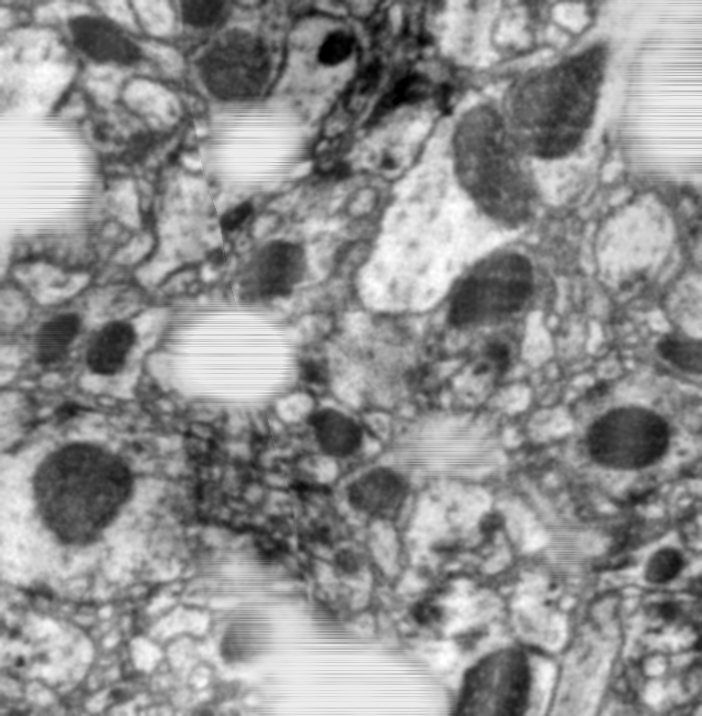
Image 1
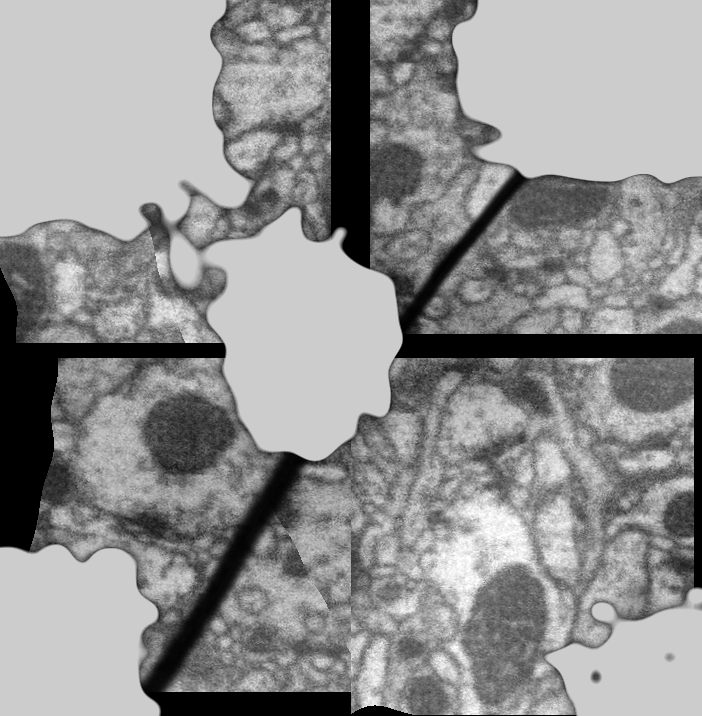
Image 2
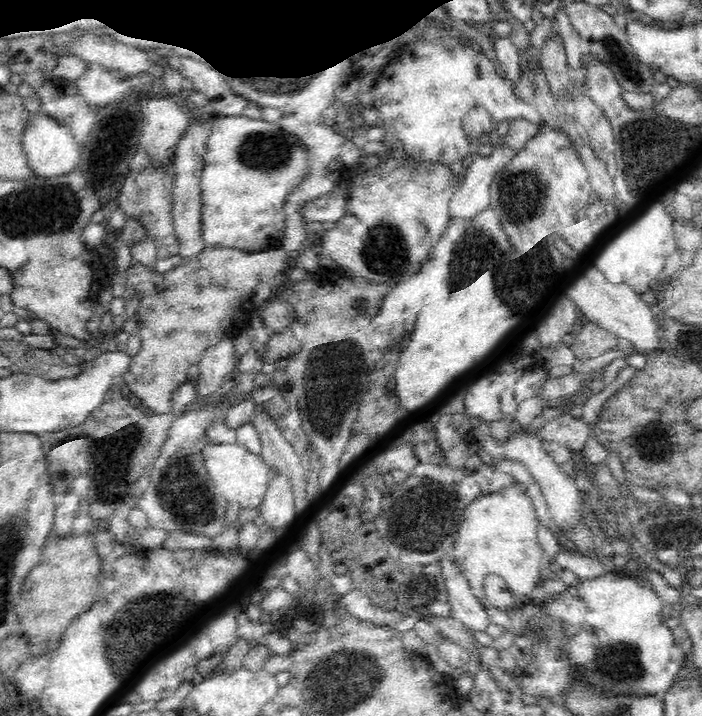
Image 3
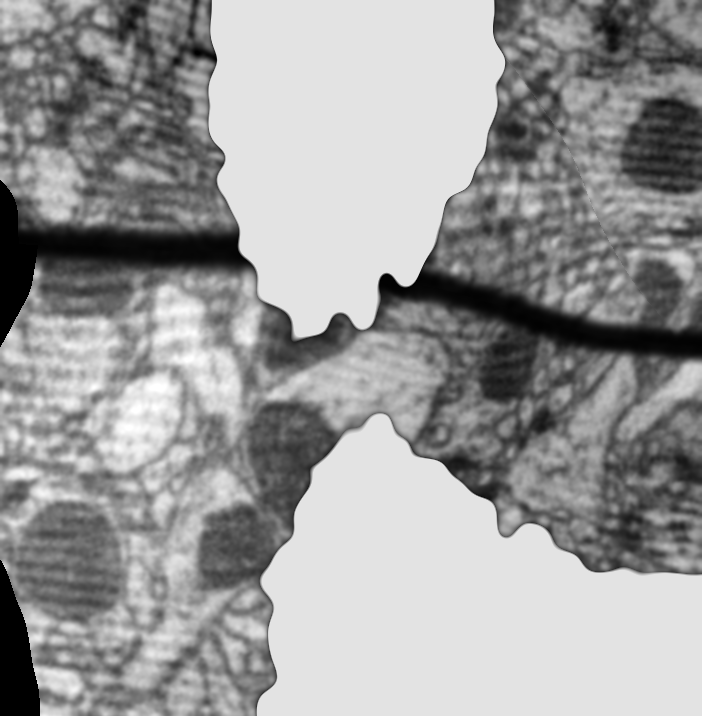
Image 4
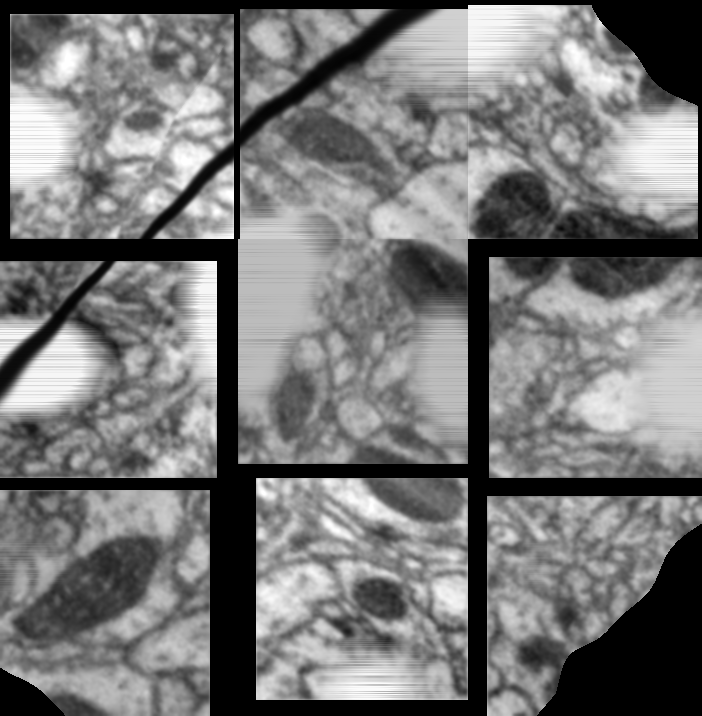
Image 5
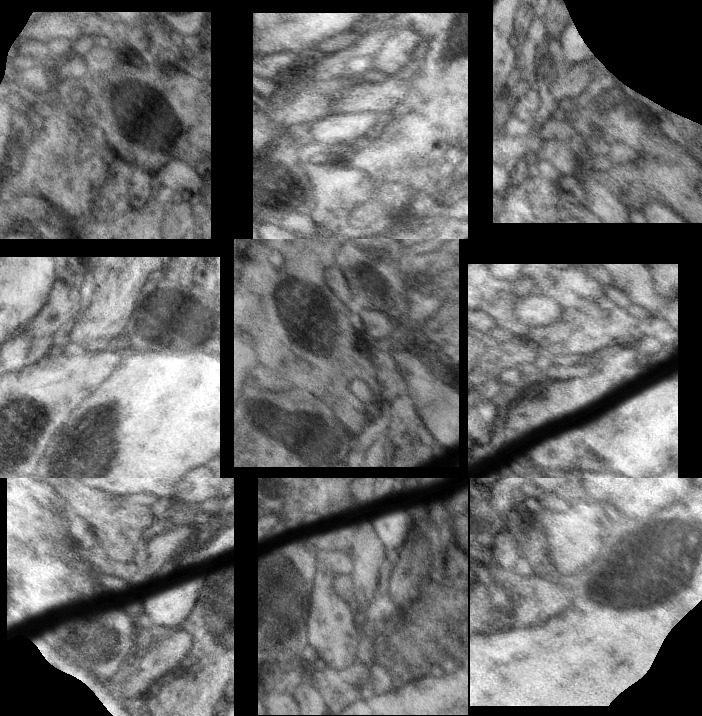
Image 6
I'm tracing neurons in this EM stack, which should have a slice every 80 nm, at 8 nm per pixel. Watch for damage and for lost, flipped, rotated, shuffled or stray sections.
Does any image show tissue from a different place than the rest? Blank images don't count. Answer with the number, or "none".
none

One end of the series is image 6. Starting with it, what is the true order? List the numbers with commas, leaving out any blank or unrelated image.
6, 5, 2, 1, 4, 3

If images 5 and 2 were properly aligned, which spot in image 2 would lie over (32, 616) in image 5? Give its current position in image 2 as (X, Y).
(481, 688)

